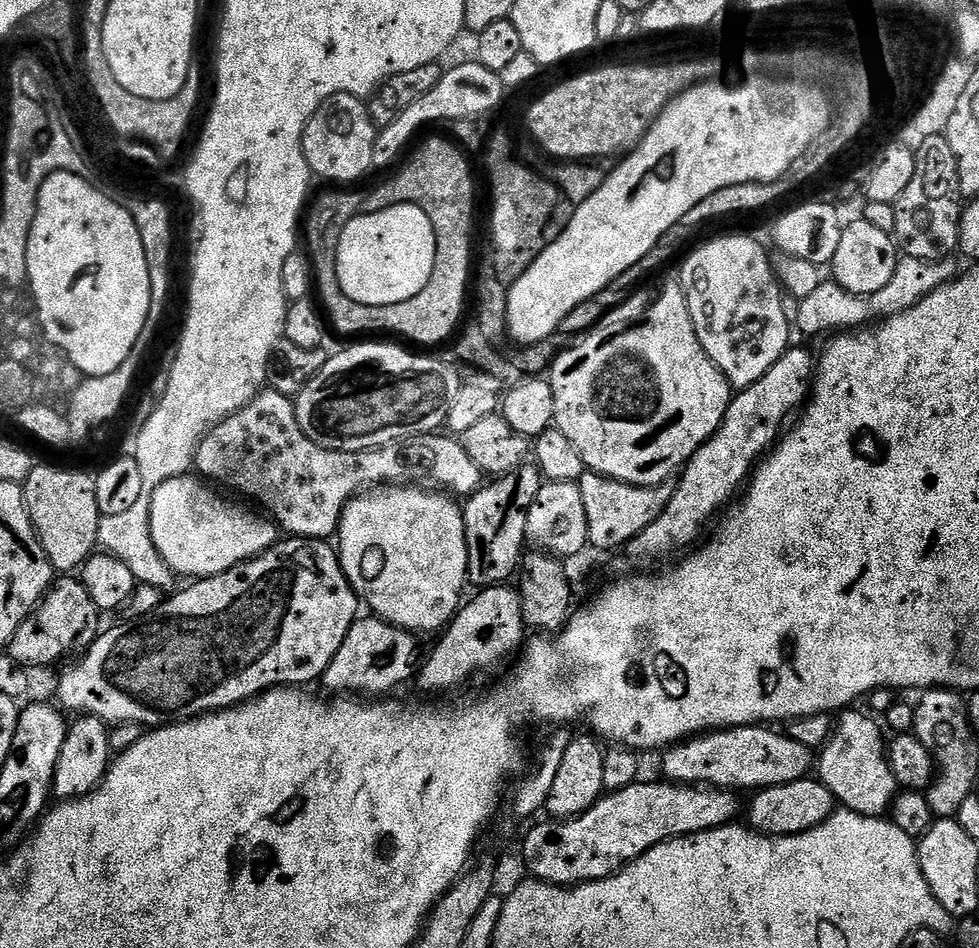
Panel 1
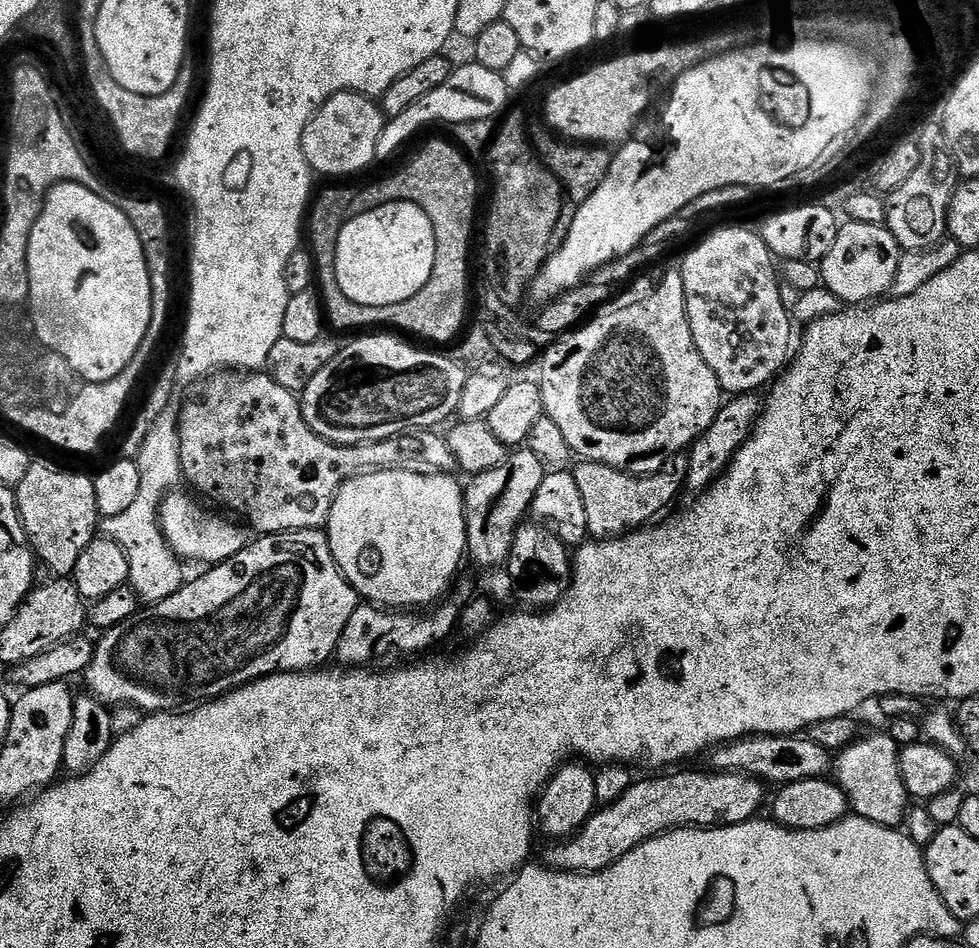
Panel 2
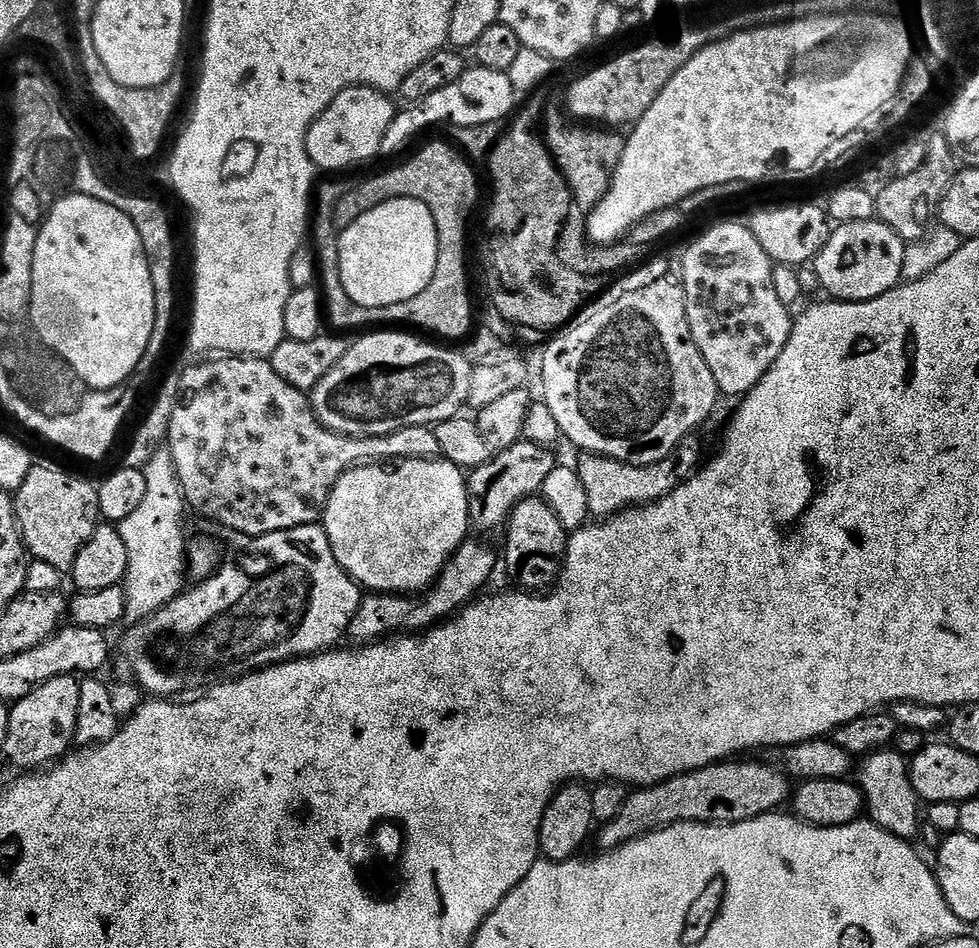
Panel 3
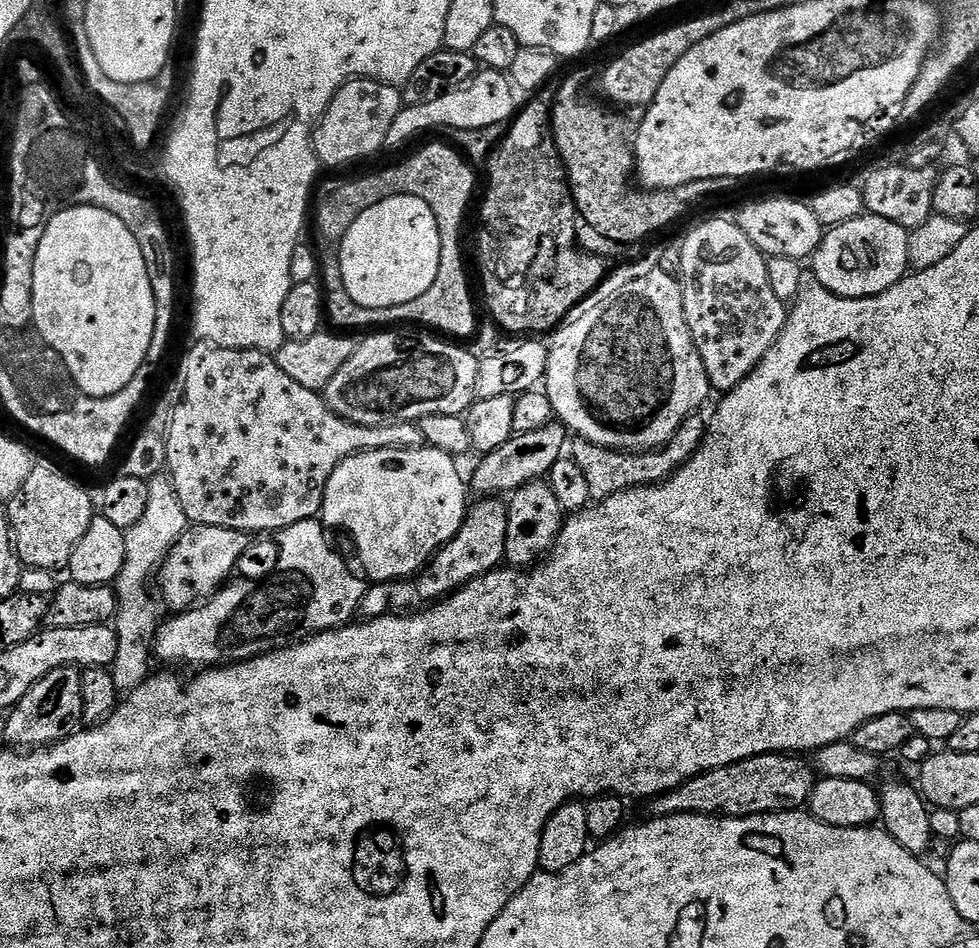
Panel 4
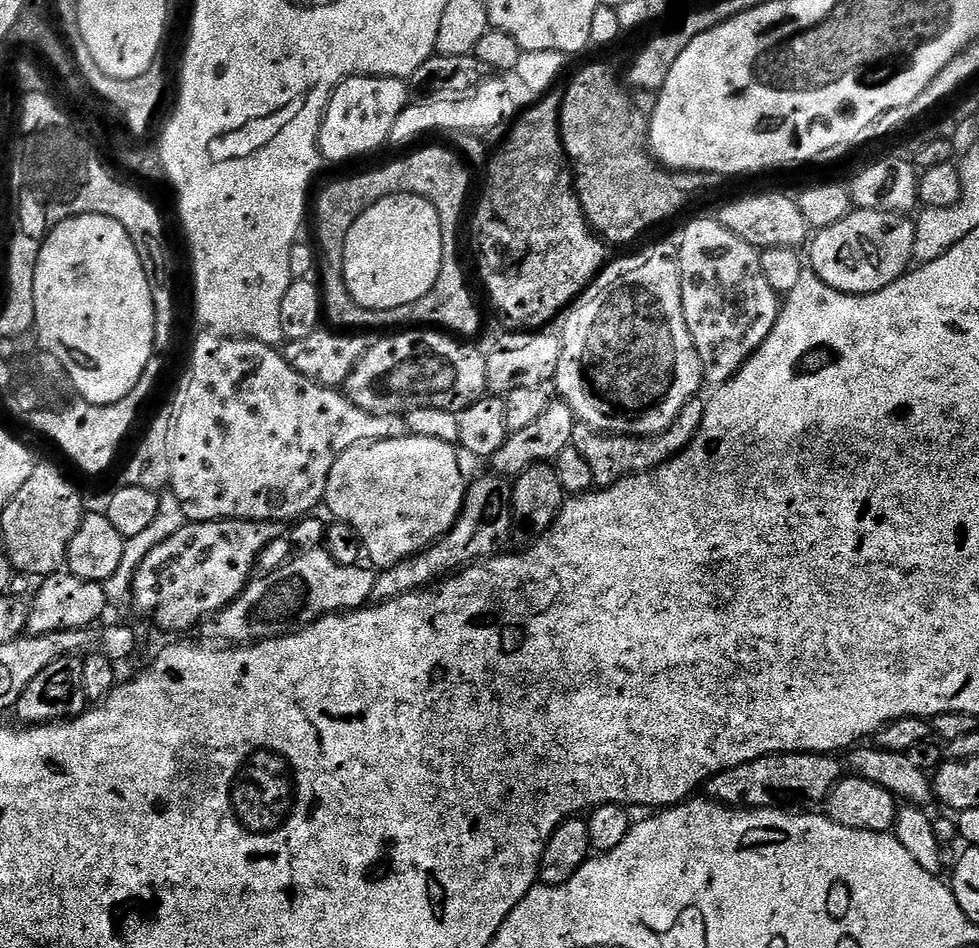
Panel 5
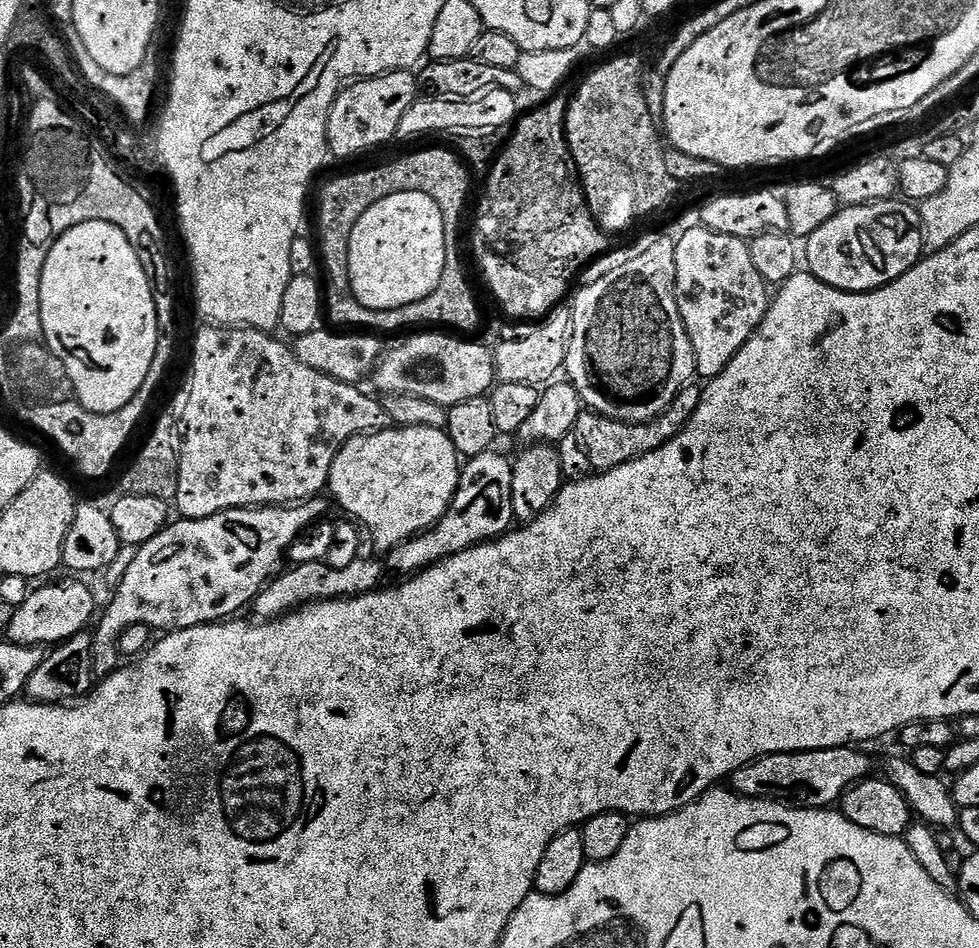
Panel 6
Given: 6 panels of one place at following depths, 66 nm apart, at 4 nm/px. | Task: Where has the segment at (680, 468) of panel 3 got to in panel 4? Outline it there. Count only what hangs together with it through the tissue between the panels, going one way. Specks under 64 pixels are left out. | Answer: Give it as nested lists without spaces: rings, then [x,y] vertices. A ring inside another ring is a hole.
[[[697,414],[686,418],[682,426],[661,448],[649,452],[619,452],[606,446],[598,446],[586,438],[576,436],[570,444],[570,459],[582,470],[586,486],[590,486],[593,501],[599,502],[614,494],[622,494],[631,488],[643,488],[645,484],[659,484],[673,476],[702,446],[705,434],[708,433],[708,420]]]

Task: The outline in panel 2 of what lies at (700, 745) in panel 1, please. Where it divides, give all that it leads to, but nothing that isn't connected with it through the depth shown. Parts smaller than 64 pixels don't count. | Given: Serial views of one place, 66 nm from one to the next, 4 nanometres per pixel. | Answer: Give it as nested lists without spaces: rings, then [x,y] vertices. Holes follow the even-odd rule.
[[[804,734],[746,736],[743,740],[731,740],[728,744],[711,749],[711,756],[711,767],[717,772],[741,772],[743,776],[752,776],[755,780],[763,780],[775,786],[827,777],[834,764],[833,753],[827,752]]]

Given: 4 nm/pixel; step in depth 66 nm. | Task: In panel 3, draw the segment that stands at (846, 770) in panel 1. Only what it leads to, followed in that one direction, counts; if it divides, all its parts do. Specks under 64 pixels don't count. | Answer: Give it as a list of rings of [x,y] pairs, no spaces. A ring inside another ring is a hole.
[[[895,750],[871,752],[869,756],[859,761],[858,787],[864,796],[867,819],[890,834],[912,842],[921,835],[922,801],[910,782],[908,766],[909,761]]]

